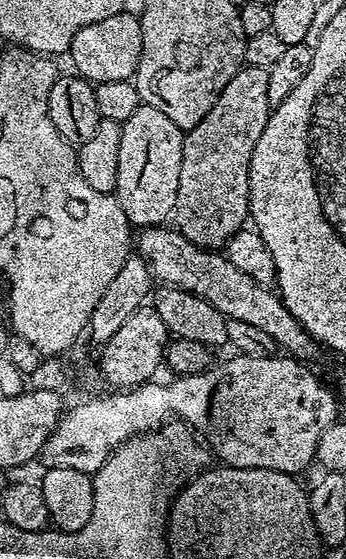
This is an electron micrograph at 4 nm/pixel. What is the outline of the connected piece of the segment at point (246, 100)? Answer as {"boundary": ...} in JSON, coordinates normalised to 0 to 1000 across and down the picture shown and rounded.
{"boundary":[[[702,118],[645,154],[627,179],[561,229],[535,236],[529,290],[517,297],[517,340],[494,381],[497,406],[578,444],[636,445],[723,392],[720,383],[720,284],[749,240],[777,216],[783,190],[772,182],[775,127],[763,122]]]}

